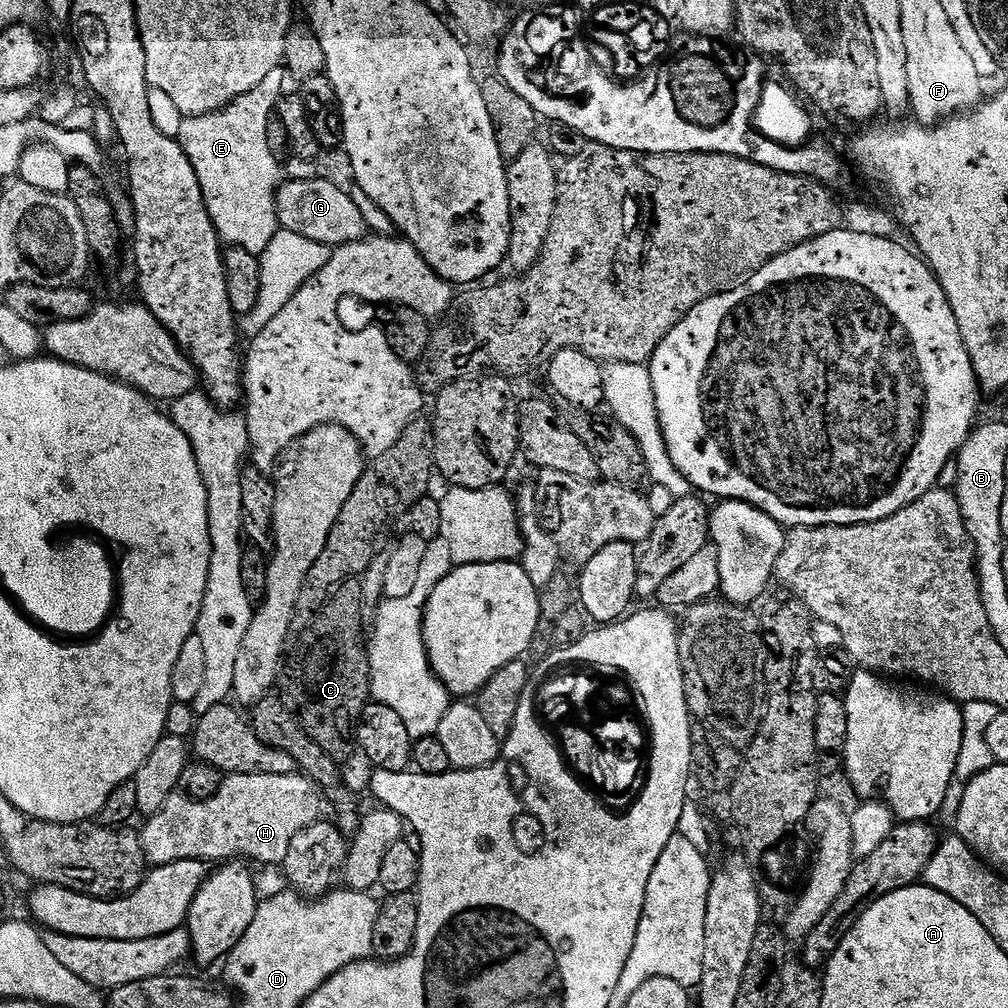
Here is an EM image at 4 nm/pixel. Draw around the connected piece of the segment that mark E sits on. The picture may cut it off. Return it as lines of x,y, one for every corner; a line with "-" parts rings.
283,67
270,70
250,94
242,94
216,112
184,118
178,137
186,158
190,158
190,166
194,166
194,174
198,174
206,210
221,241
257,257
270,246
270,238
280,228
276,191
284,183
286,173
279,158
272,153
274,144
268,123
274,118
277,102
285,95
284,80

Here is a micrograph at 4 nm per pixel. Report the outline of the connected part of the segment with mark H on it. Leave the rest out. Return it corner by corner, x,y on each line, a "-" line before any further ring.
303,774
229,775
214,798
192,800
183,794
166,798
162,810
147,817
140,841
152,866
175,860
231,862
241,858
280,866
294,834
321,819
320,804
321,793

